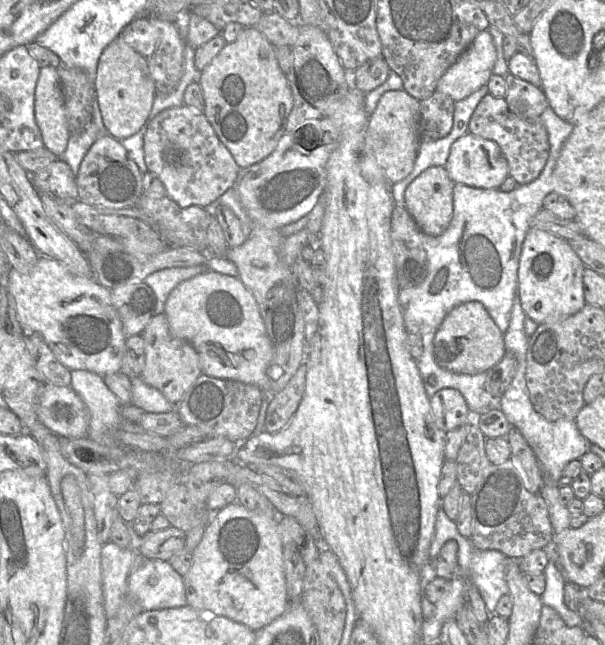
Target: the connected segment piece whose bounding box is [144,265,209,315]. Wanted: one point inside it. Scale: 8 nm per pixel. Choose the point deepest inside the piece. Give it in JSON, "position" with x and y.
{"position":[162,282]}

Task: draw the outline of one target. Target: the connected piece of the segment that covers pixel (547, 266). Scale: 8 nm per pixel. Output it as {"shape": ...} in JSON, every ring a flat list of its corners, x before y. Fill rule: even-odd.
{"shape":[[532,227,523,241,518,267,518,296,526,317,537,324,555,323,580,311,586,304,584,264,569,241]]}

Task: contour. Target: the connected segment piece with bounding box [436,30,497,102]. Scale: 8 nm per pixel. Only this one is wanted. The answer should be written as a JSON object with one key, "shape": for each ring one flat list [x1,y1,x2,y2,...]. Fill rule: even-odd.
{"shape":[[481,31,458,60,439,79,436,90,455,102,488,84,497,52,491,34]]}

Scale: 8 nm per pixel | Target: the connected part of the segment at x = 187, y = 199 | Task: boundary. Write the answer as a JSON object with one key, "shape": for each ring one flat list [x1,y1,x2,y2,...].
{"shape":[[185,104,166,109,153,118,144,134,143,147,148,171,155,173,159,177,165,187,166,195,180,207,192,205,213,206,221,195,229,188,234,187,240,173,240,167,218,138,204,112,200,112]]}

